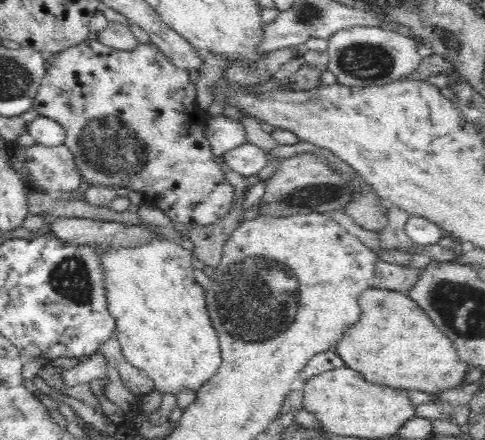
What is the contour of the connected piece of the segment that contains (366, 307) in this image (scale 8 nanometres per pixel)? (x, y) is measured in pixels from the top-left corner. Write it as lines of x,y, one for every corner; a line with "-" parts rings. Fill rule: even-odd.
367,288
358,297
361,308
359,319
347,327
343,337
337,341
337,355
341,356
345,366
358,371
369,383
376,383
399,390
423,391
439,394
453,389
464,382
468,365
458,354
451,339
435,327
431,318
407,294
388,289

